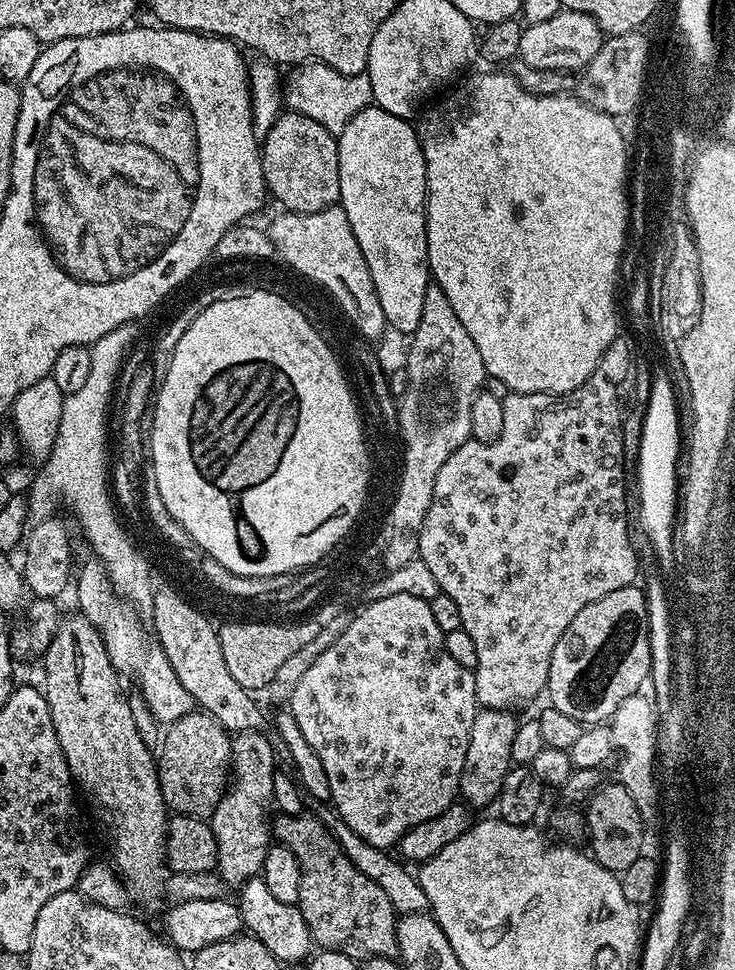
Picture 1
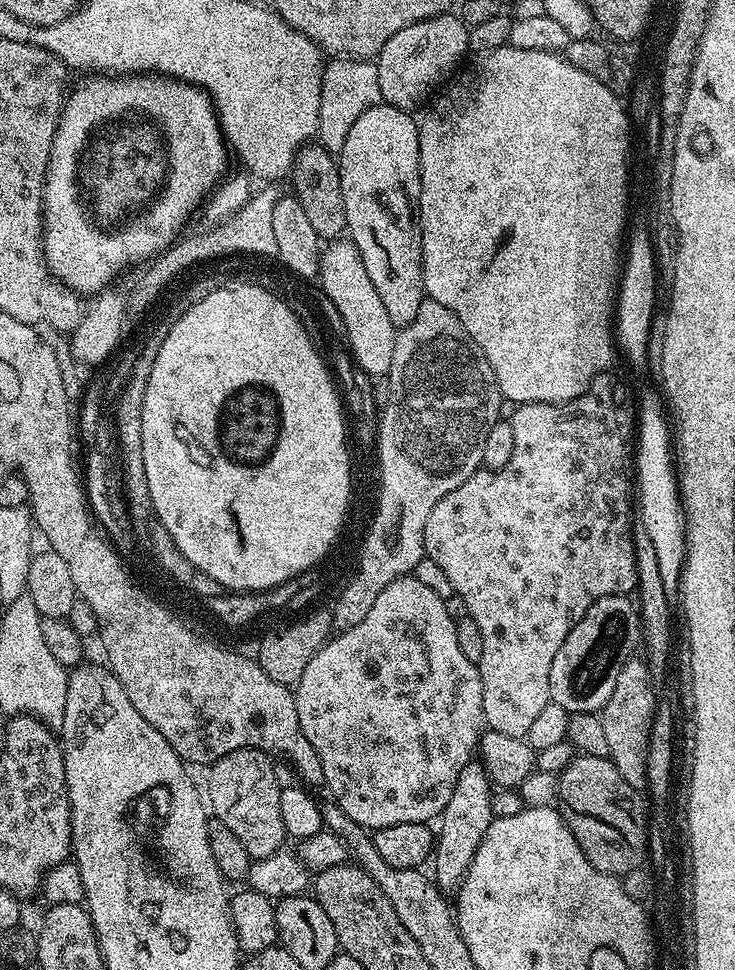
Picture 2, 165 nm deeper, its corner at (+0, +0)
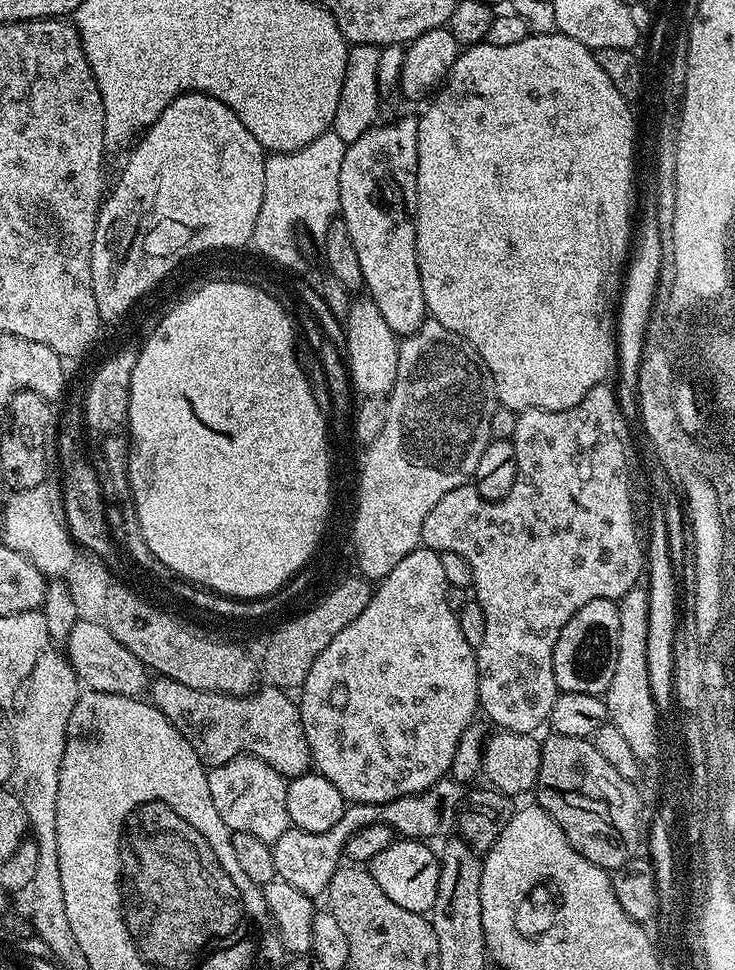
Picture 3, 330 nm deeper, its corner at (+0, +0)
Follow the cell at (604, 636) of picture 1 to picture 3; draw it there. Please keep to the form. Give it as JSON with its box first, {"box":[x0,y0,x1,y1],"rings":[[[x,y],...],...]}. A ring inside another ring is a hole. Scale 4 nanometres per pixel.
{"box":[554,600,618,697],"rings":[[[595,600],[586,602],[582,610],[562,626],[562,634],[558,634],[558,646],[554,646],[554,678],[560,692],[577,692],[603,697],[610,686],[610,678],[614,678],[614,670],[618,667],[618,604],[614,600]]]}

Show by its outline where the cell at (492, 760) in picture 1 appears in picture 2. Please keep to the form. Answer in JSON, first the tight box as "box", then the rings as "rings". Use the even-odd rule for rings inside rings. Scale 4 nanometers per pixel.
{"box":[434,762,494,894],"rings":[[[473,762],[462,766],[462,774],[458,774],[458,782],[454,786],[454,794],[450,794],[450,802],[446,802],[446,810],[438,817],[440,832],[434,836],[434,879],[440,891],[445,894],[455,893],[464,880],[466,870],[493,822],[492,793],[494,785],[488,778],[483,766]]]}

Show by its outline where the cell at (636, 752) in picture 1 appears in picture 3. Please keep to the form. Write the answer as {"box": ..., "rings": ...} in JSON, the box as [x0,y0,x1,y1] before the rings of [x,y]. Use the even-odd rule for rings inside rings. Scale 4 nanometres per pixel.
{"box":[606,586,662,766],"rings":[[[644,586],[631,588],[618,601],[618,667],[614,670],[614,678],[610,678],[610,686],[606,693],[606,703],[610,722],[625,736],[630,750],[638,757],[641,765],[648,766],[651,760],[658,761],[662,756],[662,725],[658,719],[656,703],[650,690],[650,670],[646,670],[646,638],[648,637],[648,615],[650,614],[650,598]]]}

